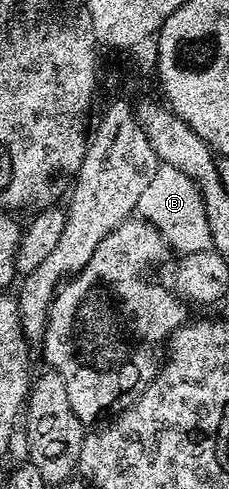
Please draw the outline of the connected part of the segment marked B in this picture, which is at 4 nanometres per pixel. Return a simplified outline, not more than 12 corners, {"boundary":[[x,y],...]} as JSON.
{"boundary":[[157,165],[136,214],[181,255],[213,249],[203,198]]}

